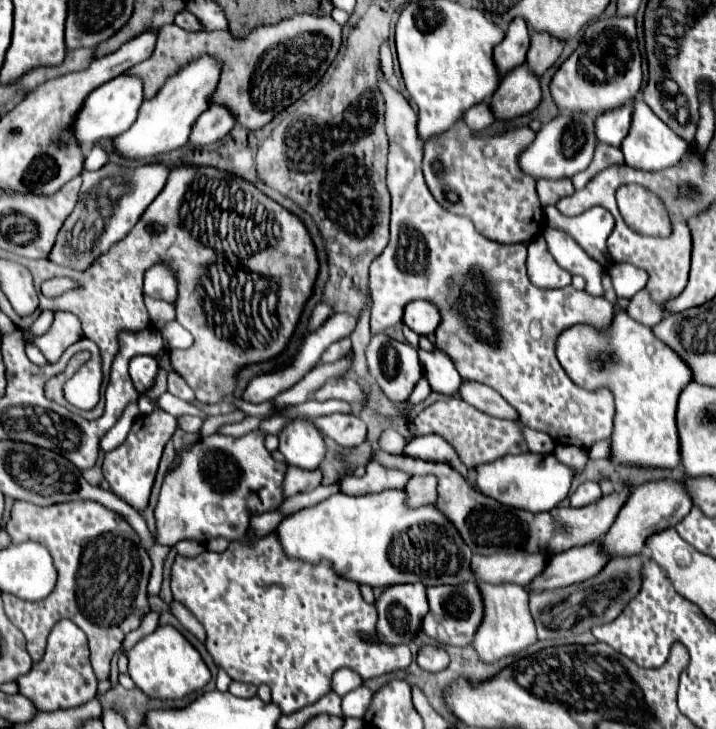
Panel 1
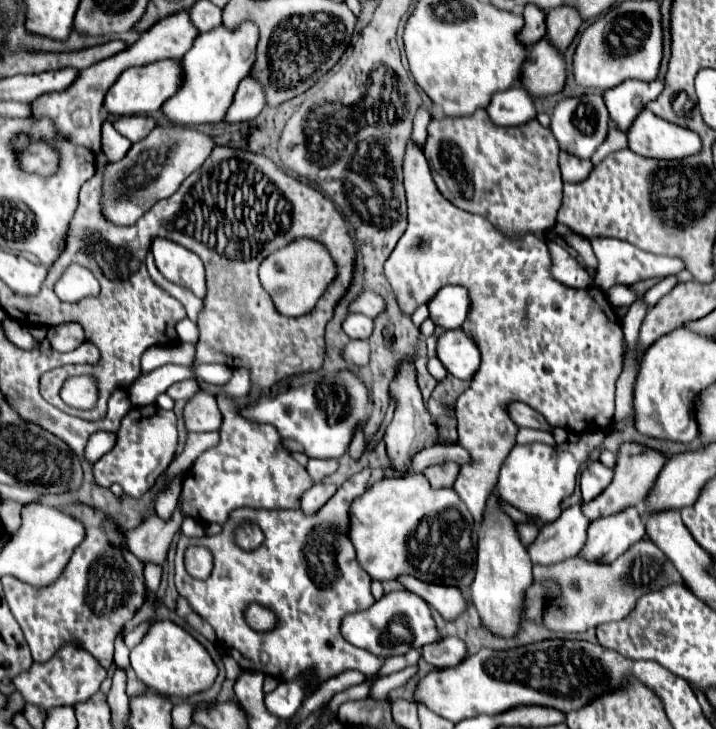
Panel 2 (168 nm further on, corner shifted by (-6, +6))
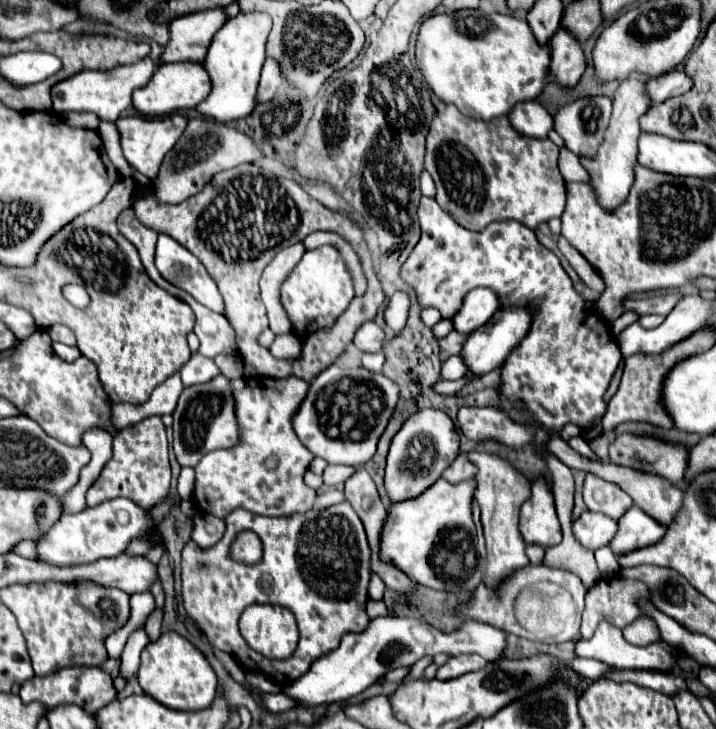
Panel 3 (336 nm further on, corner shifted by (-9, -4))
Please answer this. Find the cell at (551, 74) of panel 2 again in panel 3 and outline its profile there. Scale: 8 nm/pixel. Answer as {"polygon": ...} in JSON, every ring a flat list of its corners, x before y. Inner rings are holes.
{"polygon":[[563,26,551,38,551,58,551,76,561,86,575,86,587,68,579,40]]}

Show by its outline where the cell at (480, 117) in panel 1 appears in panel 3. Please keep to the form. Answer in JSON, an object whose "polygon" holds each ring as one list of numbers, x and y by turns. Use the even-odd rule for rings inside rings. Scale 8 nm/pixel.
{"polygon":[[519,102,511,112,509,120,521,134,529,134,531,138,547,138,553,128,553,116,537,102]]}

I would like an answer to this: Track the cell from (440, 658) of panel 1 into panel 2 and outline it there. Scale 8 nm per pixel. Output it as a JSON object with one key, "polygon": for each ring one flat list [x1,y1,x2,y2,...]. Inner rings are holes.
{"polygon":[[444,638,422,648,422,656,428,664,436,668,450,668,466,658,466,646,460,638]]}

